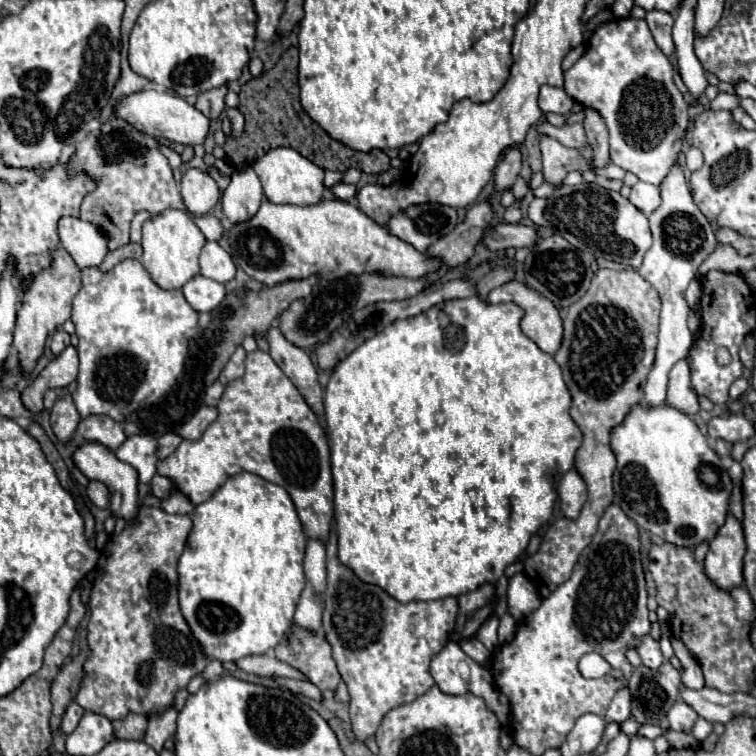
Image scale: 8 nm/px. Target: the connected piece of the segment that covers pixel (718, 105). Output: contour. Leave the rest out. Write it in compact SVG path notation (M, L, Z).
M721 93L717 99L711 101L711 109L737 109L739 107L739 99L735 94Z

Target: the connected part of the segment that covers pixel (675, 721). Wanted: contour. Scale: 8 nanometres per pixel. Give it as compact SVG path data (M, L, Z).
M677 699L675 705L671 707L671 711L667 713L667 721L669 721L671 729L683 731L683 733L691 733L691 727L697 721L697 717L699 715L683 699Z

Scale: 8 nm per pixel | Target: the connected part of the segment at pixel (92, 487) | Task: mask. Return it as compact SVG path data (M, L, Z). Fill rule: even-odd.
M89 481L89 485L87 485L87 495L89 495L91 503L97 505L99 509L105 509L105 507L109 505L109 491L107 491L107 487L105 487L103 483L99 483L99 481Z

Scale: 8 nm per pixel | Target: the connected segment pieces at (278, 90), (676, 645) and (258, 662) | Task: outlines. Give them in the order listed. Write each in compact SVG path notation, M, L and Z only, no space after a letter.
M289 47L281 59L275 63L273 69L265 71L261 77L255 77L251 81L247 81L241 91L239 91L239 105L237 109L243 113L245 117L245 131L239 139L227 139L227 143L223 145L223 151L225 151L225 159L227 163L233 165L233 169L245 169L247 165L251 165L253 161L257 161L259 157L263 157L269 149L275 149L275 147L291 147L291 149L297 149L297 151L303 151L303 157L309 159L309 161L315 161L315 165L319 165L321 169L333 169L333 171L347 171L349 167L357 167L365 173L383 173L389 169L389 157L383 153L383 151L375 151L375 153L361 153L361 151L355 151L335 139L331 139L307 113L305 109L301 107L299 103L299 85L297 85L297 49L295 47Z
M667 623L661 627L661 631L663 631L665 637L671 639L675 657L681 661L681 667L683 667L683 669L681 669L681 681L683 681L683 685L689 687L689 689L701 689L701 687L705 685L705 681L703 681L703 673L701 673L701 667L699 667L697 659L685 649L685 645L683 645L677 637L671 635Z
M263 653L263 655L251 655L251 657L243 657L237 661L237 667L247 671L247 673L255 673L259 677L286 677L293 679L305 679L297 669L293 669L291 665L275 659L273 653Z

